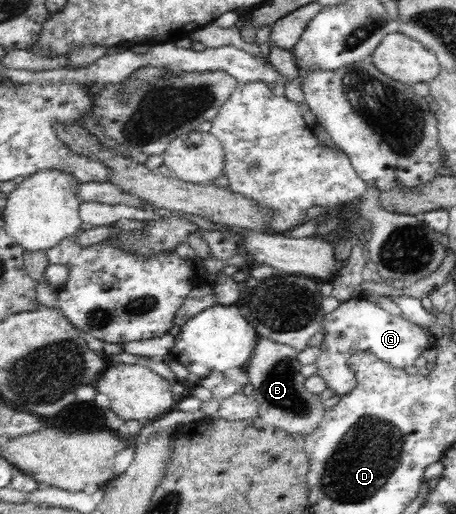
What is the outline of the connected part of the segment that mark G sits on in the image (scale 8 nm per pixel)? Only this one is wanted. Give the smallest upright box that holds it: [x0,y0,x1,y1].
[314,296,436,397]

